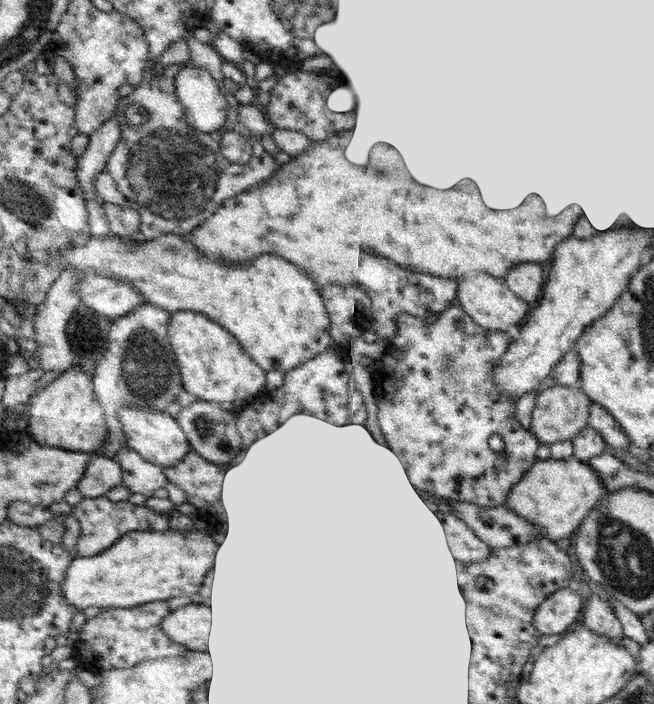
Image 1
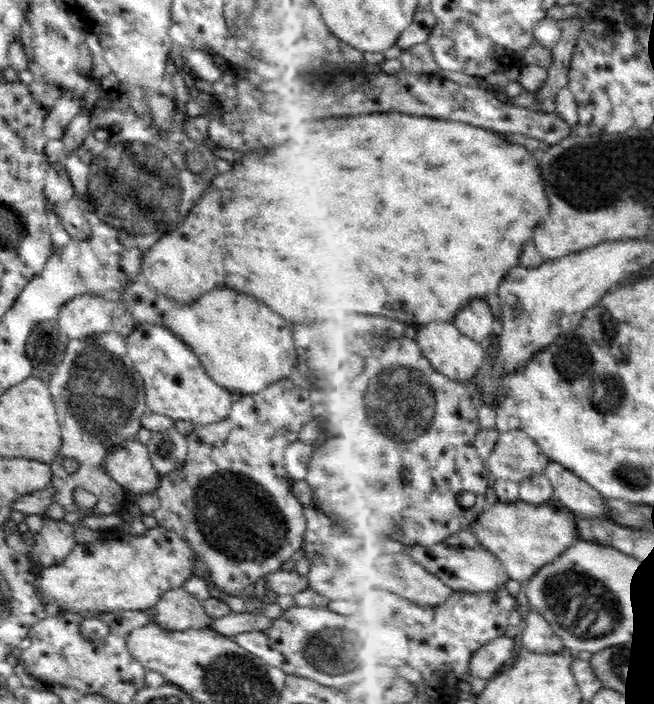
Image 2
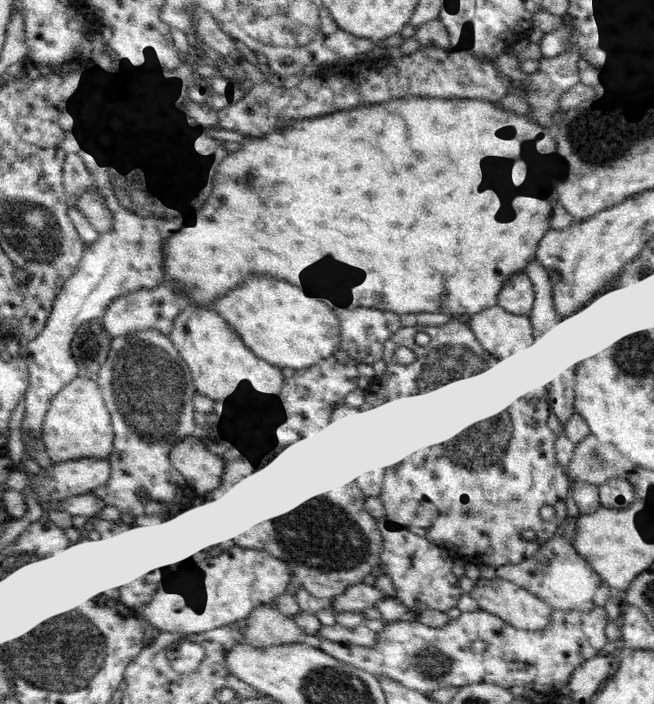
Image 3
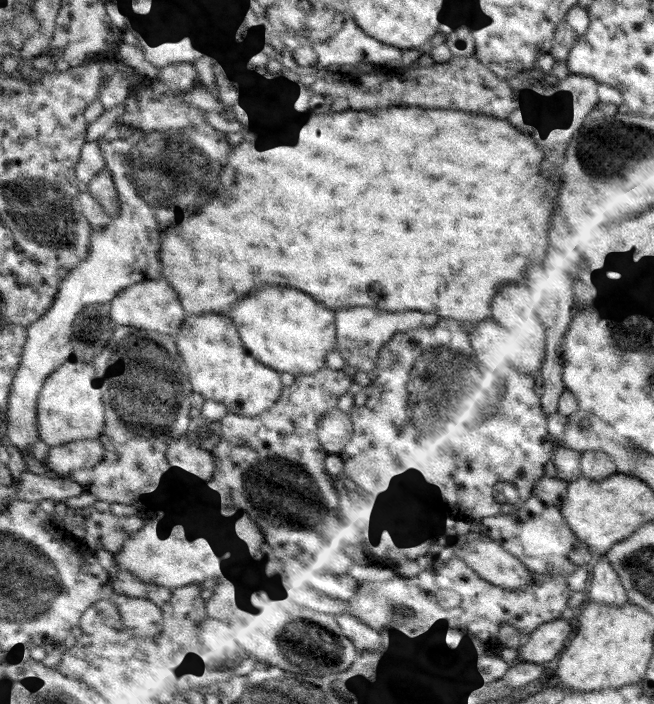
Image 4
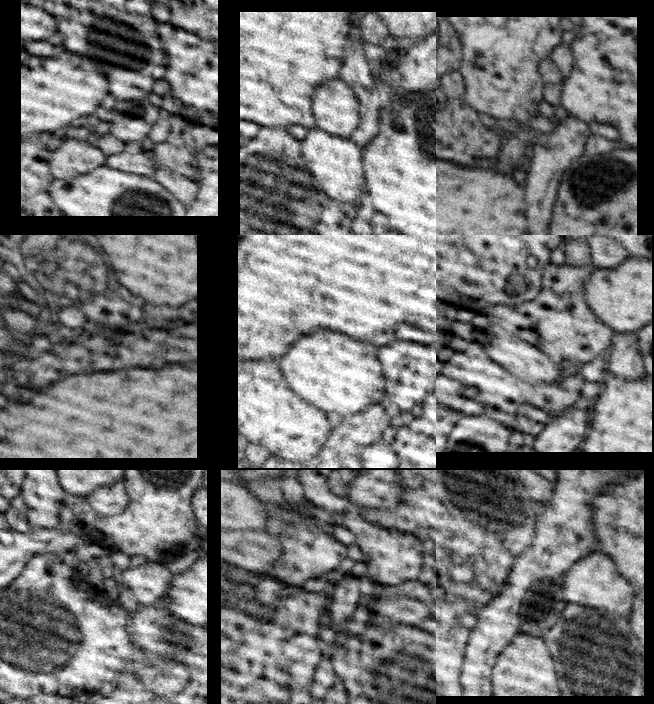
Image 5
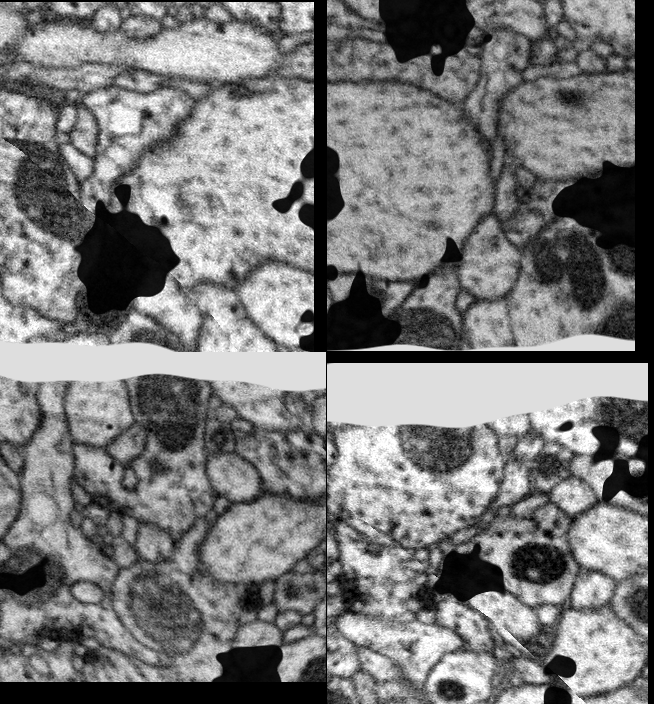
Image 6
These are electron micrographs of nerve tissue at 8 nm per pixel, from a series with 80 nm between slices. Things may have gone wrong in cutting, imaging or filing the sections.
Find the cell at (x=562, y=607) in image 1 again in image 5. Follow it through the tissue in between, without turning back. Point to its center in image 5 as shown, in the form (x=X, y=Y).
(x=561, y=437)

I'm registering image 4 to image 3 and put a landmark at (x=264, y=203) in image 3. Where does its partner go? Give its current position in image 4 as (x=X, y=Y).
(x=272, y=199)

